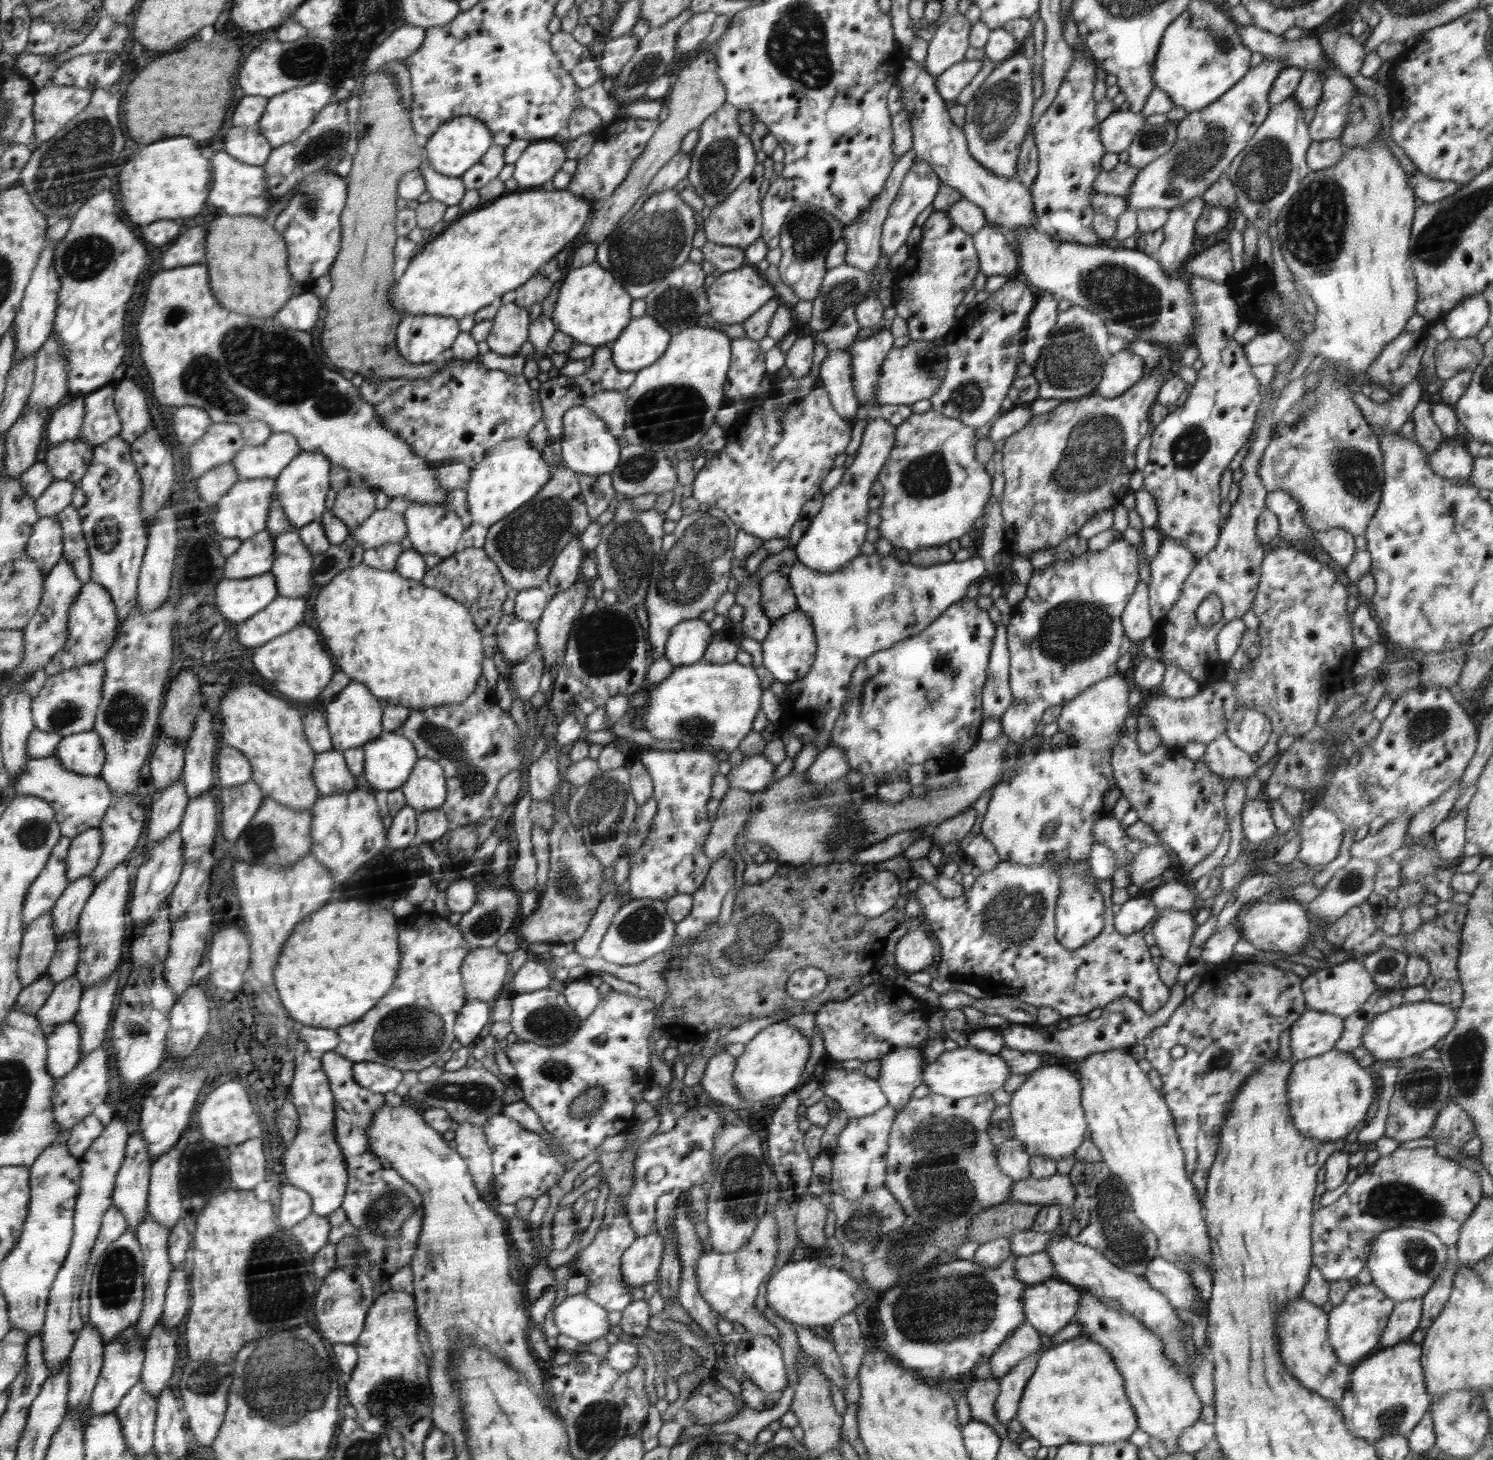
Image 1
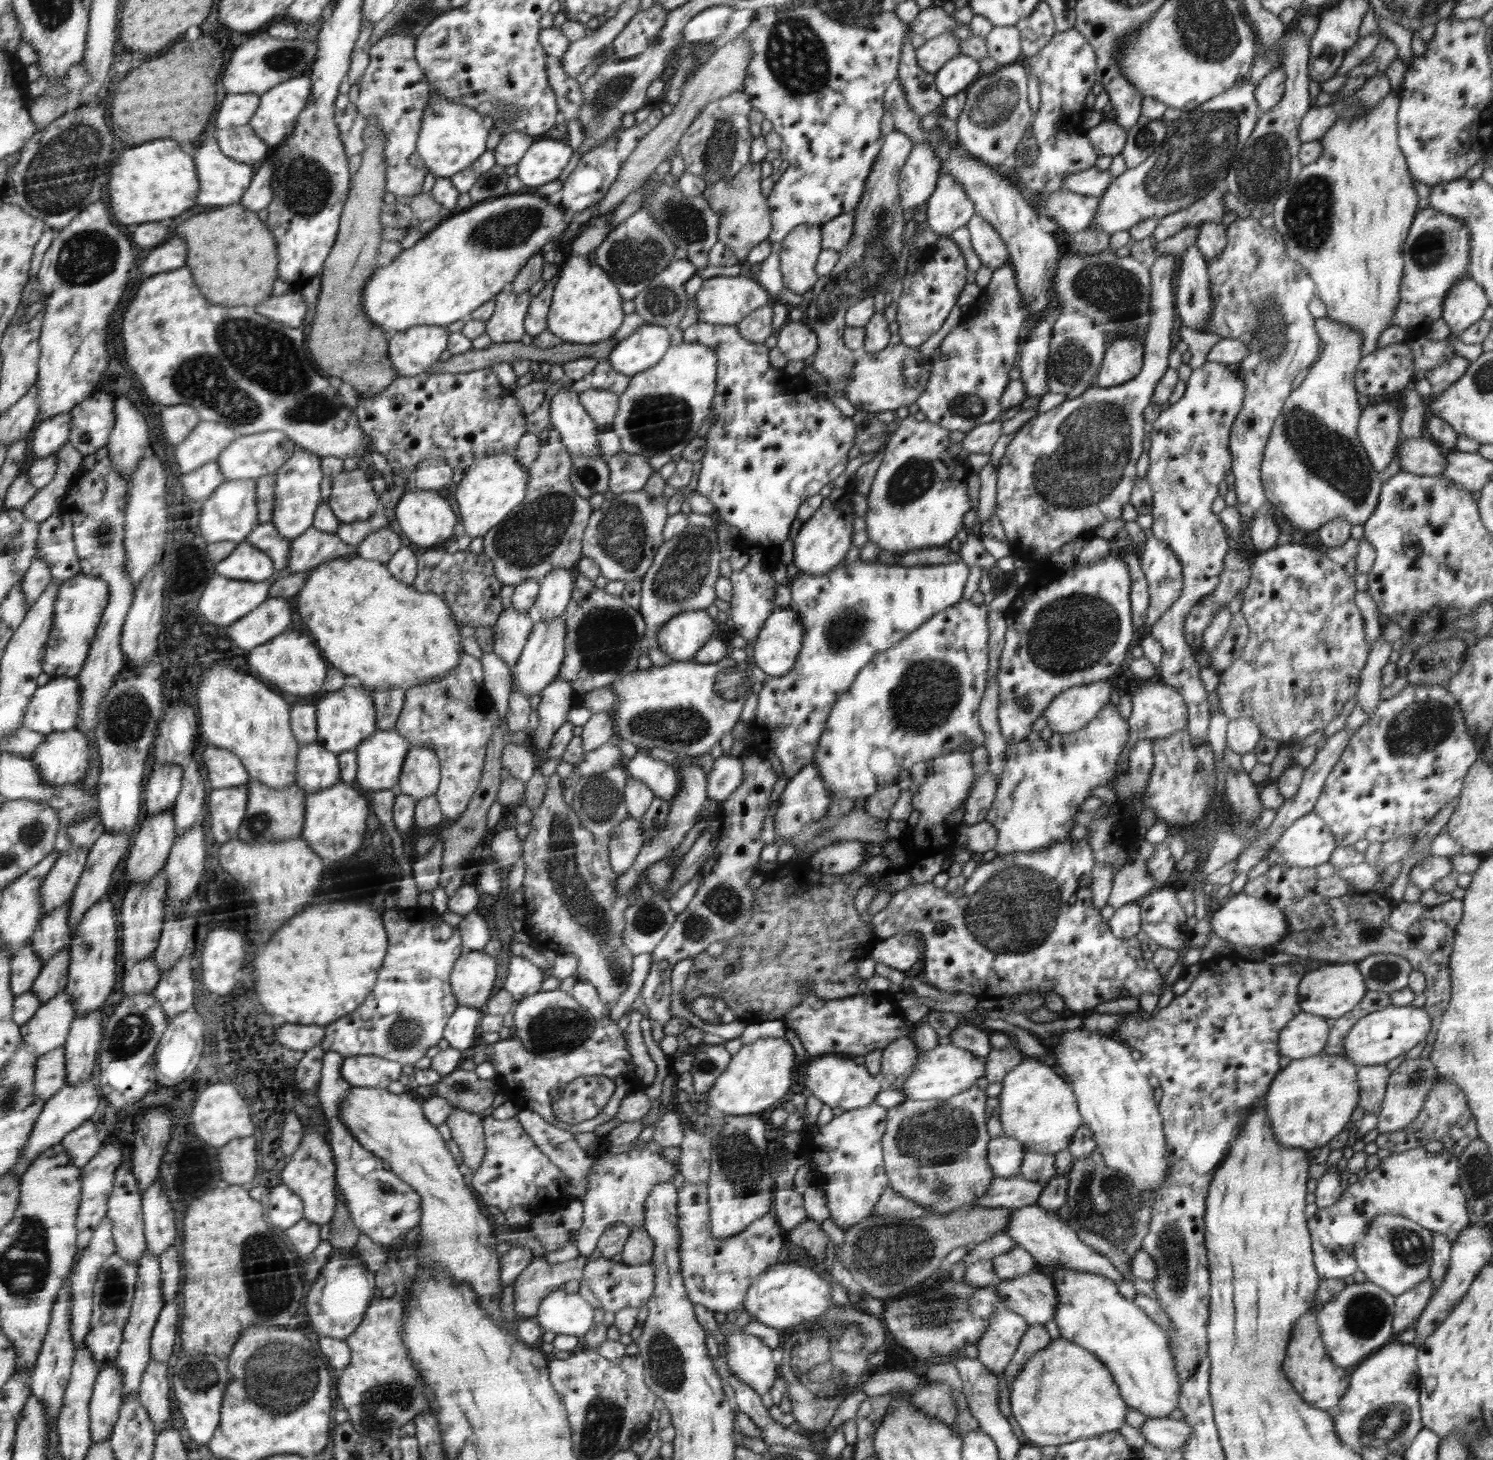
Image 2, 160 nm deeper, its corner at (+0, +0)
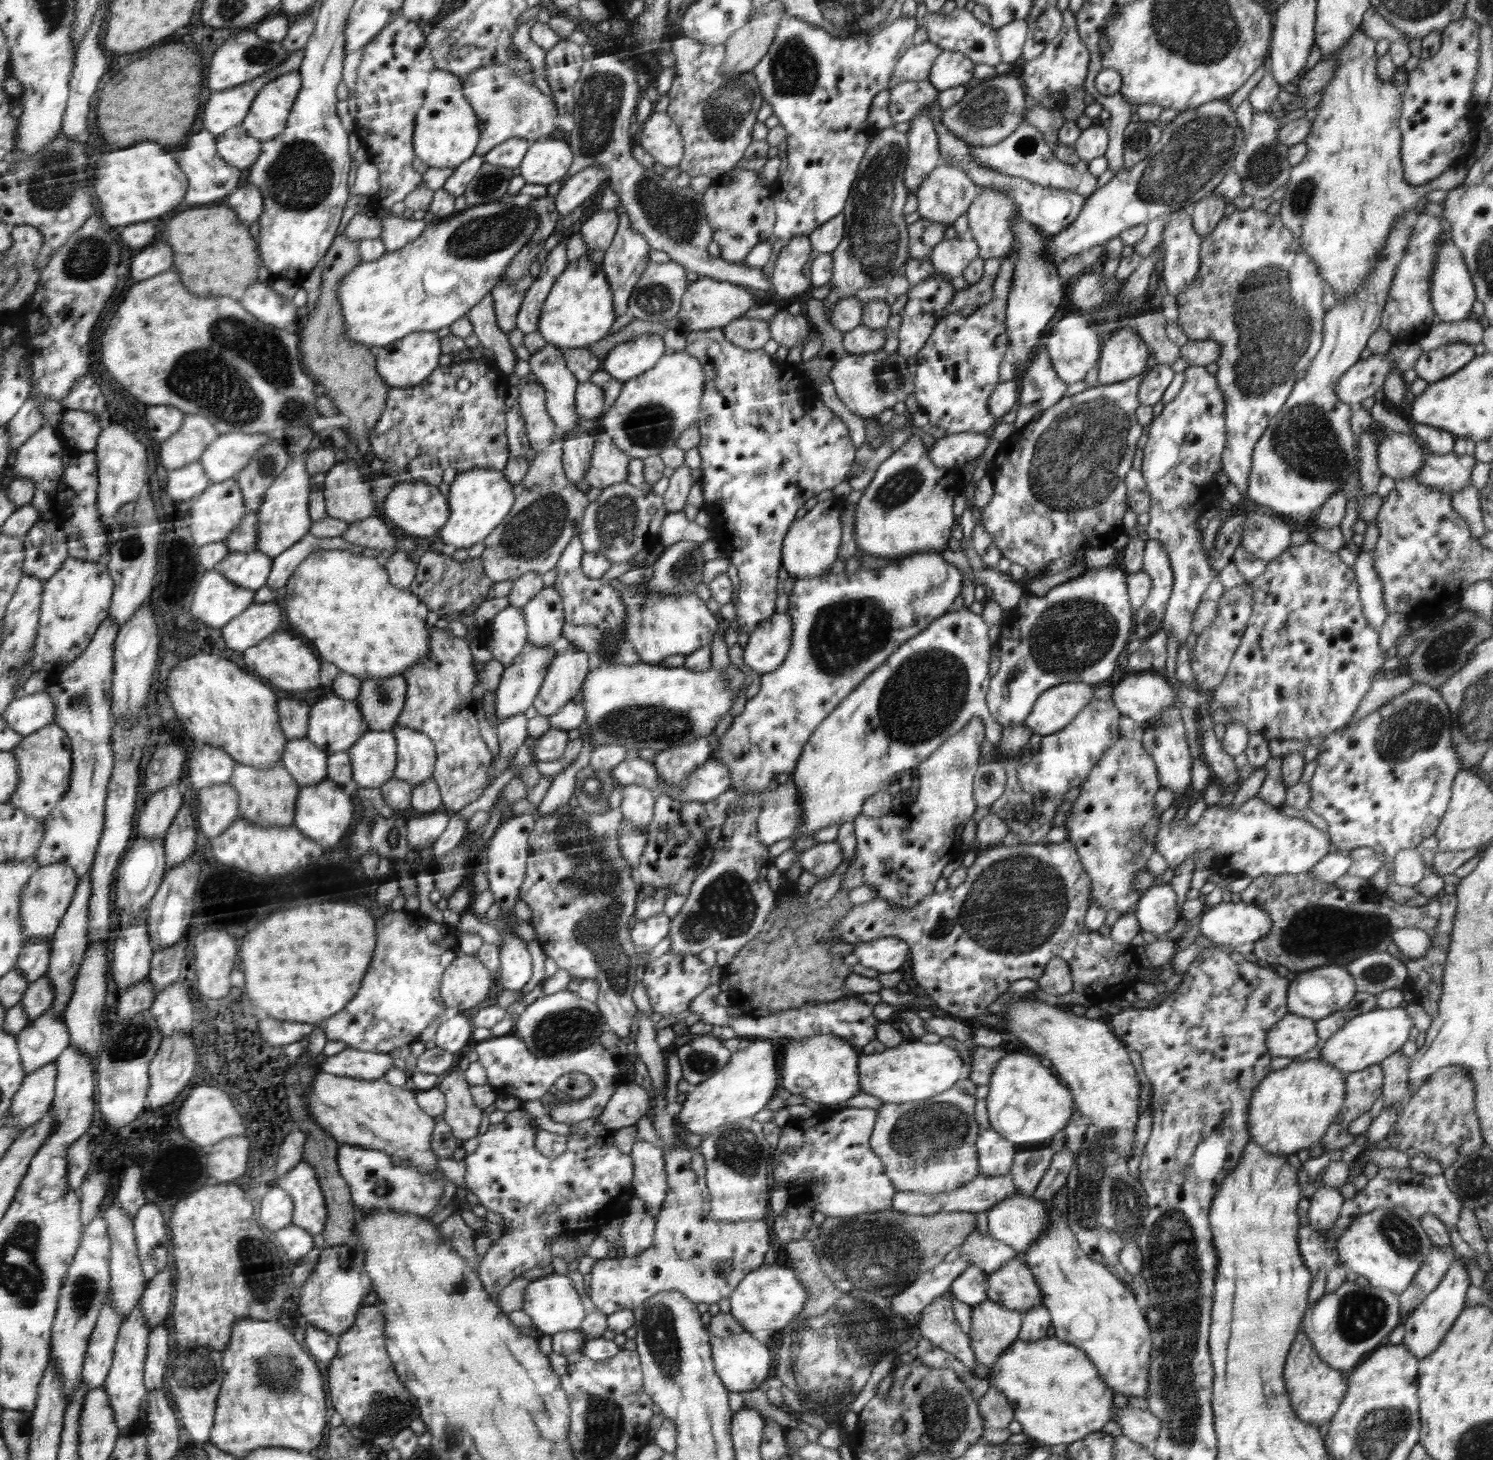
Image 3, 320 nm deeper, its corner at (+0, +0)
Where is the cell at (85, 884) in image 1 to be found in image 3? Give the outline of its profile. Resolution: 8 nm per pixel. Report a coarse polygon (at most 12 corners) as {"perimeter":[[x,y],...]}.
{"perimeter":[[34,939],[14,966],[28,983],[48,970],[52,944]]}

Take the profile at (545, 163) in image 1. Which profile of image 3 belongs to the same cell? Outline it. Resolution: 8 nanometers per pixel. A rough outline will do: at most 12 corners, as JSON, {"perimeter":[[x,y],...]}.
{"perimeter":[[564,139],[535,141],[519,164],[528,184],[550,185],[571,167]]}

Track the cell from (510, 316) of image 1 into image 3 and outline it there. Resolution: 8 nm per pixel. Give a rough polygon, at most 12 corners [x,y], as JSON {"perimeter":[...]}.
{"perimeter":[[528,272],[492,290],[497,324],[508,334],[532,284]]}

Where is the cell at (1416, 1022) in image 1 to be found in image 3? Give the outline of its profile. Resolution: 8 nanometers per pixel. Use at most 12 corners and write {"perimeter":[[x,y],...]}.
{"perimeter":[[1376,1008],[1345,1022],[1318,1059],[1346,1075],[1401,1050],[1412,1019]]}

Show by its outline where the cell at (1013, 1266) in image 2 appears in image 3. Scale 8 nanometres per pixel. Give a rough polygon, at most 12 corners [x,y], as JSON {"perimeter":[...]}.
{"perimeter":[[977,1228],[965,1238],[959,1256],[993,1273],[1020,1256],[1015,1248],[982,1235]]}

